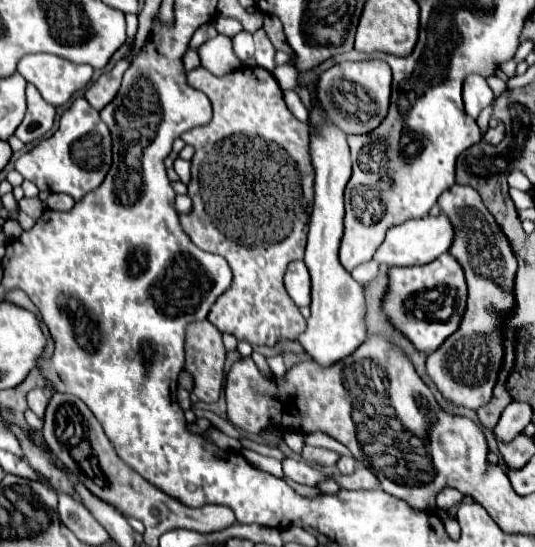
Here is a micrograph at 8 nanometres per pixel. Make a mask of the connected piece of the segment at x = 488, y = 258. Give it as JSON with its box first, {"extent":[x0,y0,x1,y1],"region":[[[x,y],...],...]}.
{"extent":[425,184,517,410],"region":[[[455,184],[439,196],[437,206],[445,216],[449,216],[453,224],[455,236],[449,254],[455,256],[465,272],[469,302],[457,332],[453,332],[435,352],[427,354],[425,372],[445,400],[461,408],[477,410],[491,400],[491,392],[503,360],[499,324],[501,314],[513,308],[513,276],[517,270],[517,260],[495,218],[483,206],[477,190]]]}

